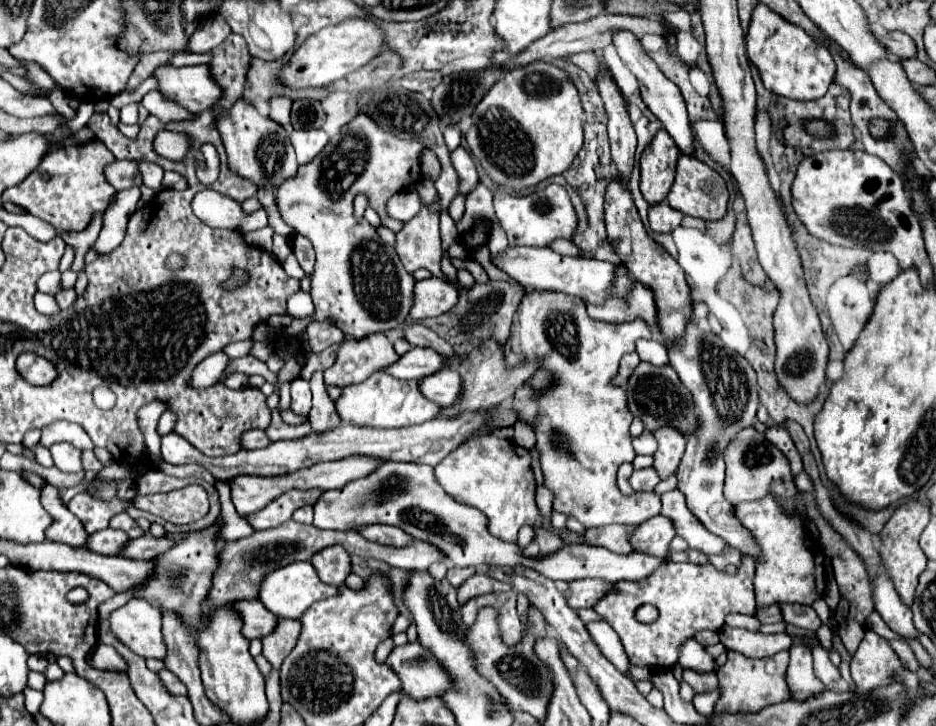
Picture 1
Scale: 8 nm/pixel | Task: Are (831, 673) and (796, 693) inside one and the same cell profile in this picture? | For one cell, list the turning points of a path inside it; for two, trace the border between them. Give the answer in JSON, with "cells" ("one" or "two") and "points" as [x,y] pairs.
{"cells":"two","points":[[810,646],[813,654],[815,675],[817,676],[817,679],[819,679],[819,681],[826,688]]}

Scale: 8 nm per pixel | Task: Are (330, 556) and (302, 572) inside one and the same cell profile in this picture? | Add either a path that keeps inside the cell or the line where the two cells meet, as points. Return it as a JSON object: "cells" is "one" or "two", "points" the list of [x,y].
{"cells":"two","points":[[310,561],[321,581],[338,588]]}

